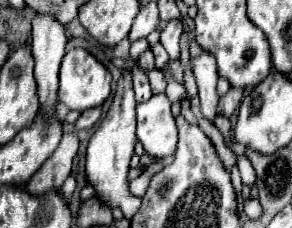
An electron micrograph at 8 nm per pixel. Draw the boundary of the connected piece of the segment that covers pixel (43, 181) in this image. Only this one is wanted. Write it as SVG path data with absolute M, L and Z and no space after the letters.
M66 132L54 154L28 180L26 190L30 194L44 194L48 190L58 190L72 170L72 160L76 152L78 152L78 136L76 132Z

